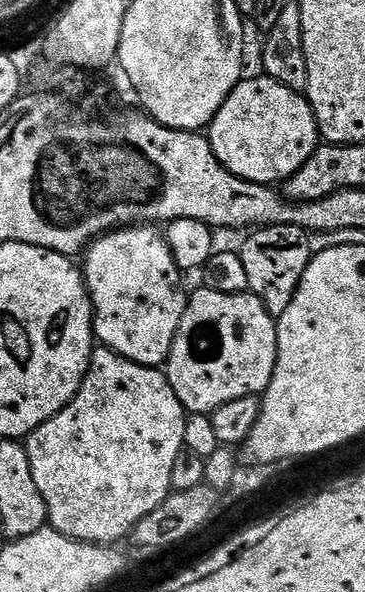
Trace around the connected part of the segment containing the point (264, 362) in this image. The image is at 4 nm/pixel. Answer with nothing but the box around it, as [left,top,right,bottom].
[167,286,277,415]

